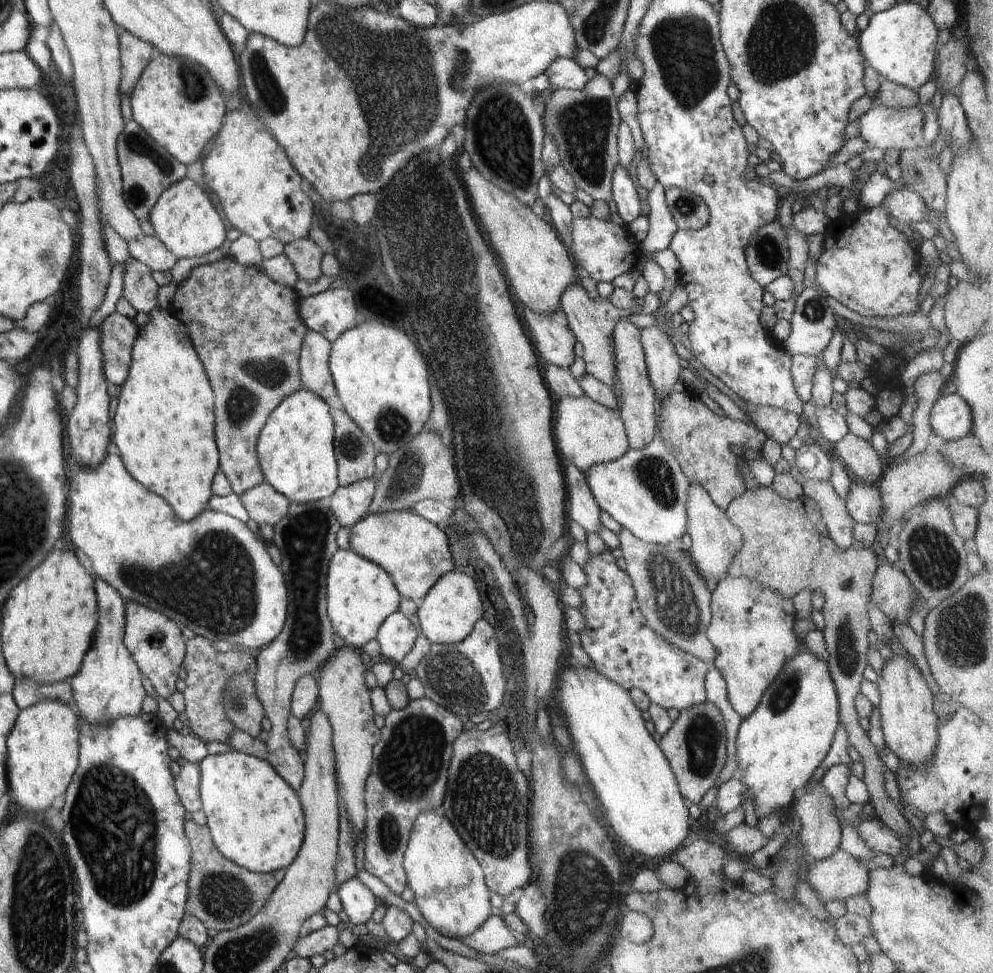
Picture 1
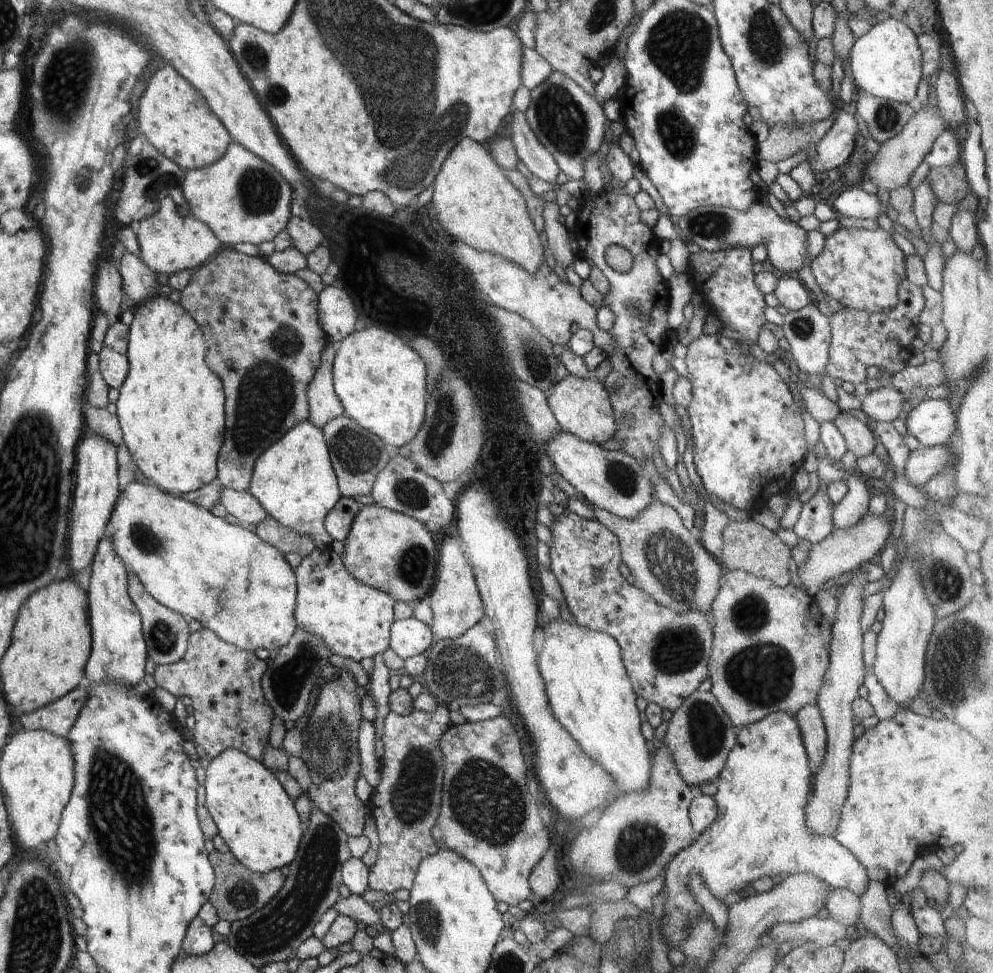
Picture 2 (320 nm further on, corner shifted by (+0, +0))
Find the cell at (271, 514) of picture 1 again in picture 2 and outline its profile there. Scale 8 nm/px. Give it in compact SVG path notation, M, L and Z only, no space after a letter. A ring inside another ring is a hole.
M229 488L219 490L219 503L226 512L236 519L242 526L258 524L269 514L262 505L248 491L237 491Z

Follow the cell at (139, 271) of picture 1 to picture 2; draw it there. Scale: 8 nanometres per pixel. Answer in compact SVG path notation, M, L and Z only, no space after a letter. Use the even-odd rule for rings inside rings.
M124 252L119 273L124 292L134 300L136 306L155 296L155 289L158 287L157 275L139 256Z

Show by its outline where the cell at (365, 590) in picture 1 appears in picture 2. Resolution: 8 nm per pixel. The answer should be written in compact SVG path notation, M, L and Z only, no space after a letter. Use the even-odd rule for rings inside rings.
M331 547L312 551L294 569L297 603L294 618L298 627L320 637L332 654L348 656L356 662L390 649L391 626L395 621L395 600L354 578L343 565L342 557Z

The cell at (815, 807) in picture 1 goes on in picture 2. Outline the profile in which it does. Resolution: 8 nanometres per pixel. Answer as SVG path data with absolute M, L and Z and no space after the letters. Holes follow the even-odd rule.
M808 705L795 714L801 739L813 769L818 769L824 760L827 747L827 732L819 706Z

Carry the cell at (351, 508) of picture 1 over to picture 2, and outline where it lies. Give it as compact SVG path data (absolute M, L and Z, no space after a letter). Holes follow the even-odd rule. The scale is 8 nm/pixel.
M340 497L336 506L326 515L324 528L333 540L344 540L351 529L354 517L362 508L353 498Z

